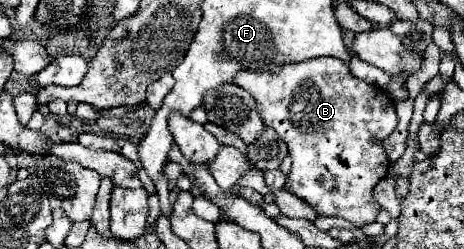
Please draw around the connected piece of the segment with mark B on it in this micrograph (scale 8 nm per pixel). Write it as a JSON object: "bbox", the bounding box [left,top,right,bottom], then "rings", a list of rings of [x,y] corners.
{"bbox":[235,58,397,228],"rings":[[[313,58],[297,64],[285,64],[271,72],[241,70],[235,80],[237,86],[253,94],[257,100],[257,112],[263,122],[287,142],[293,166],[285,188],[305,200],[317,216],[337,216],[351,222],[355,228],[363,228],[377,220],[381,206],[373,198],[375,184],[387,176],[389,158],[383,148],[383,140],[395,130],[397,114],[393,100],[379,86],[371,86],[349,72],[349,66],[337,58]]]}

